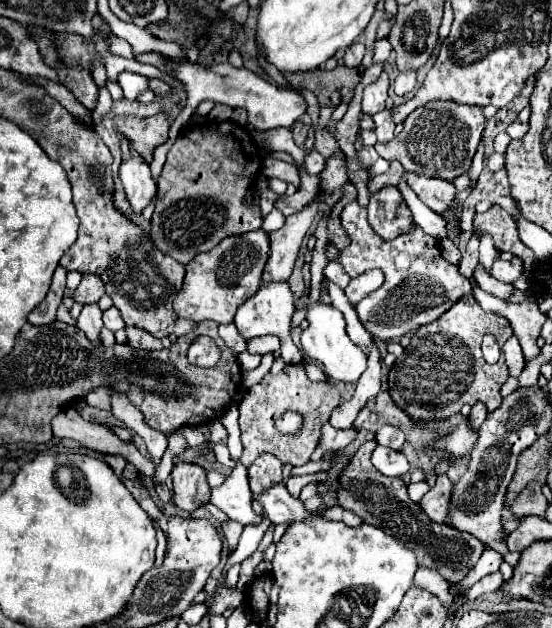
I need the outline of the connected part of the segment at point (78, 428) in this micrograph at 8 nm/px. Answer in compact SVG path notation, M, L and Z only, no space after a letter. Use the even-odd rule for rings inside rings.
M73 407L61 411L53 419L51 427L53 427L53 435L57 435L57 437L73 439L73 441L81 443L83 447L89 447L89 449L95 449L95 451L101 451L107 455L121 455L139 472L151 478L155 473L155 464L141 455L135 447L135 443L123 442L105 425L85 421Z

